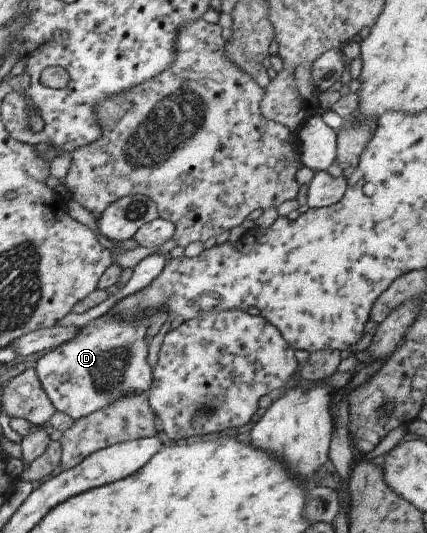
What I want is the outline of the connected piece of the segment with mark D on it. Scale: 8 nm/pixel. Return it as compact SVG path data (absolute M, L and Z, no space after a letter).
M136 311L135 315L115 315L114 313L105 313L96 319L89 321L86 326L79 327L80 330L76 335L68 340L66 343L61 343L58 347L51 349L47 354L41 356L36 361L35 372L37 378L39 379L42 389L45 391L47 398L51 401L51 404L54 406L54 409L59 412L64 412L67 416L70 416L74 421L82 416L91 414L94 410L102 409L103 406L113 402L116 398L119 398L125 393L140 393L147 392L149 385L151 384L152 377L150 373L149 366L147 364L147 342L146 342L146 318L153 313L153 311Z

